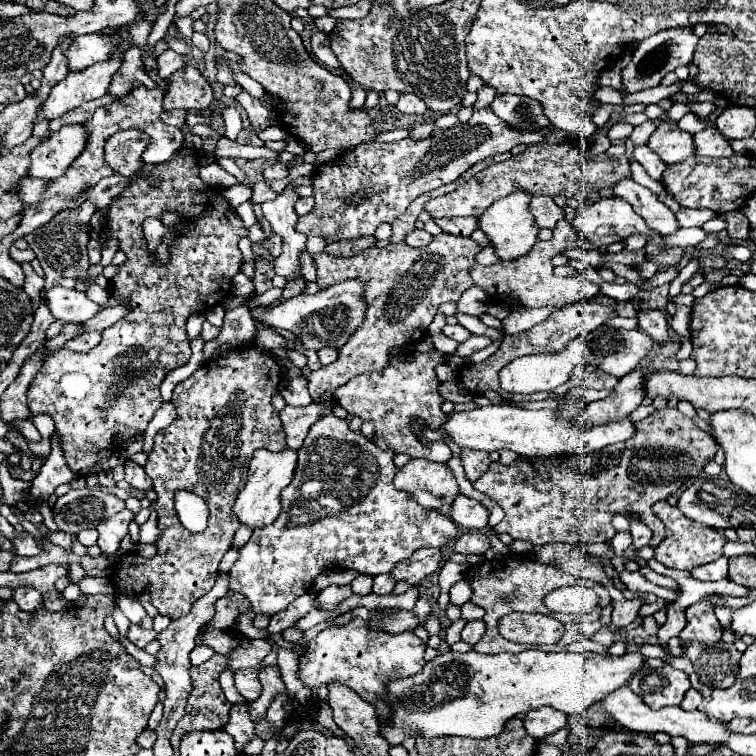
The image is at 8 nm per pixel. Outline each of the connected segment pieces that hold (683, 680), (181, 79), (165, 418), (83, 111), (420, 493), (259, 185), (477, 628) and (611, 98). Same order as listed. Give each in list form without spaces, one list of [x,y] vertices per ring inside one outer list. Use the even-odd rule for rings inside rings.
[[[670,665],[662,669],[642,669],[632,675],[630,689],[652,709],[662,709],[666,705],[678,705],[684,693],[690,689],[690,679],[684,671]]]
[[[184,67],[170,77],[170,89],[164,97],[164,109],[200,111],[206,109],[214,99],[210,83],[194,67]]]
[[[162,403],[162,407],[156,411],[156,415],[152,417],[152,421],[148,423],[148,429],[144,431],[144,451],[150,451],[152,449],[152,439],[154,435],[168,427],[176,417],[176,407],[172,403]]]
[[[104,95],[102,99],[94,99],[94,101],[90,101],[90,103],[84,103],[82,107],[76,107],[74,111],[68,111],[66,115],[62,115],[60,119],[54,119],[54,121],[50,123],[50,133],[58,131],[60,127],[64,127],[64,125],[70,125],[70,123],[86,123],[86,121],[88,121],[88,119],[94,115],[96,107],[108,105],[108,103],[112,103],[112,101],[114,101],[112,97]]]
[[[412,459],[400,467],[394,475],[394,487],[408,491],[422,507],[428,509],[452,505],[458,495],[458,485],[448,465],[426,459]]]
[[[262,180],[260,182],[257,182],[253,189],[252,197],[251,197],[251,203],[252,205],[255,205],[259,202],[269,201],[271,200],[271,194],[274,194],[274,199],[280,194],[278,192],[274,192],[272,189],[270,189],[265,180]]]
[[[470,621],[470,623],[466,623],[466,627],[462,629],[462,641],[470,643],[470,645],[476,645],[476,643],[482,639],[484,631],[486,631],[486,627],[484,627],[482,621]]]
[[[612,87],[599,88],[594,97],[603,104],[622,104],[623,98],[620,93]]]

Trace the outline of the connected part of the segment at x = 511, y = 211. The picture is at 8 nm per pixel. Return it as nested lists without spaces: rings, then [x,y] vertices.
[[[514,191],[514,195],[506,195],[506,199],[494,201],[478,219],[480,229],[488,235],[496,253],[506,261],[526,255],[536,243],[540,227],[534,223],[534,215],[530,215],[530,199],[532,195],[528,195],[528,191]]]

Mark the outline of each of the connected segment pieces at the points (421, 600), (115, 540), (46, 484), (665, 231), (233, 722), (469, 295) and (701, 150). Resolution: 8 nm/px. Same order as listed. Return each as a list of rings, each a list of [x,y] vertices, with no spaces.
[[[420,595],[420,597],[418,597],[418,601],[416,601],[416,605],[414,605],[414,613],[418,615],[420,625],[428,619],[428,615],[430,615],[430,603],[428,603],[426,595]]]
[[[122,509],[118,515],[112,515],[110,519],[104,519],[96,529],[100,533],[98,547],[104,557],[114,555],[120,547],[120,539],[128,533],[128,525],[134,519],[134,513],[130,509]]]
[[[58,433],[50,435],[50,445],[52,445],[52,451],[48,455],[48,461],[42,465],[40,473],[34,477],[34,483],[30,487],[30,493],[34,497],[38,495],[36,499],[40,499],[40,501],[44,501],[48,495],[52,495],[60,483],[70,483],[76,477],[66,467],[66,459],[62,459],[62,447],[58,443]]]
[[[632,177],[620,179],[614,185],[614,195],[626,199],[634,207],[634,211],[646,221],[646,225],[660,235],[670,235],[678,229],[674,213],[664,203],[660,203],[660,199],[650,189],[638,185]]]
[[[246,701],[244,705],[232,705],[230,719],[228,719],[224,731],[228,735],[232,735],[238,753],[244,753],[244,747],[254,737],[254,723],[250,719],[250,701]]]
[[[470,287],[466,293],[462,293],[458,305],[458,313],[466,313],[466,315],[482,315],[486,313],[490,301],[488,295],[484,291],[480,291],[478,287]]]
[[[716,127],[696,133],[694,145],[696,146],[696,155],[700,156],[723,158],[734,154],[730,147],[730,141],[726,141],[726,137]]]

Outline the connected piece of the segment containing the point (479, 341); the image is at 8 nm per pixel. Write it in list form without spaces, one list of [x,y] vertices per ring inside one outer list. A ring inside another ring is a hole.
[[[472,335],[468,341],[464,341],[462,345],[458,345],[456,351],[458,351],[460,357],[468,357],[468,355],[472,355],[472,353],[488,347],[490,343],[492,343],[492,339],[486,337],[486,335]]]

